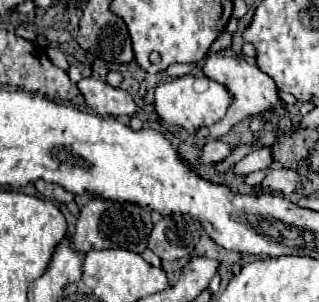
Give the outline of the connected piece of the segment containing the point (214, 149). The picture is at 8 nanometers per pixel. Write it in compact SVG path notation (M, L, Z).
M207 140L199 150L199 164L215 164L223 158L227 158L233 152L233 146L221 142L221 140Z

